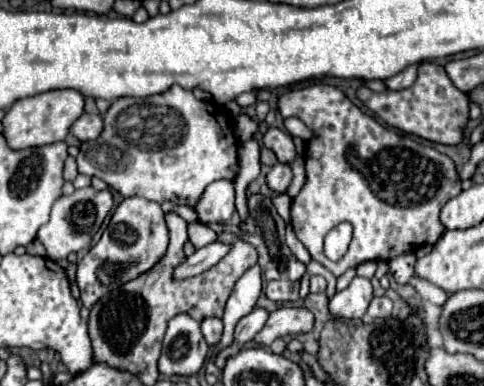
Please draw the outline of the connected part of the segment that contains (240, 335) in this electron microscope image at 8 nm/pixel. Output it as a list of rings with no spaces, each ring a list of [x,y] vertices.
[[[255,308],[253,312],[249,312],[247,316],[243,316],[243,318],[239,320],[239,324],[237,324],[237,328],[235,328],[235,342],[233,342],[233,346],[229,346],[227,350],[223,350],[221,356],[217,358],[217,366],[219,366],[219,368],[223,368],[225,360],[227,360],[229,356],[237,354],[247,340],[253,340],[253,338],[255,338],[255,334],[257,334],[257,332],[263,328],[263,324],[267,322],[267,316],[269,316],[269,312],[267,312],[265,308]]]

